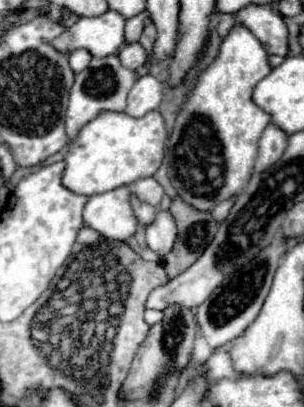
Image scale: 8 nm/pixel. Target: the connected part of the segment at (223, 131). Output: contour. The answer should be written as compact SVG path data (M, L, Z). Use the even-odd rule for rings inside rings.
M237 21L231 33L221 41L221 49L215 61L197 75L195 87L179 107L173 133L169 137L169 179L179 197L199 211L209 211L223 199L239 195L251 179L257 157L257 141L263 129L271 123L271 115L255 105L251 97L259 79L263 79L271 71L267 57L269 55L263 45L251 35L251 31L247 31L247 27Z

